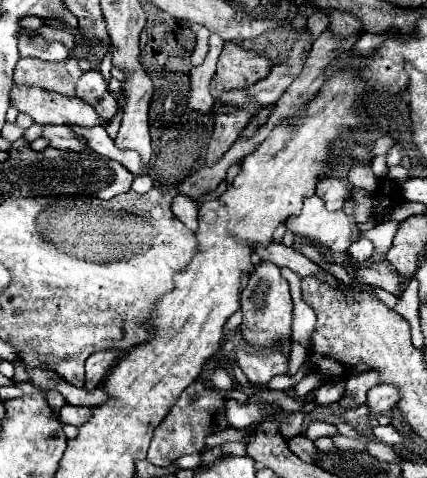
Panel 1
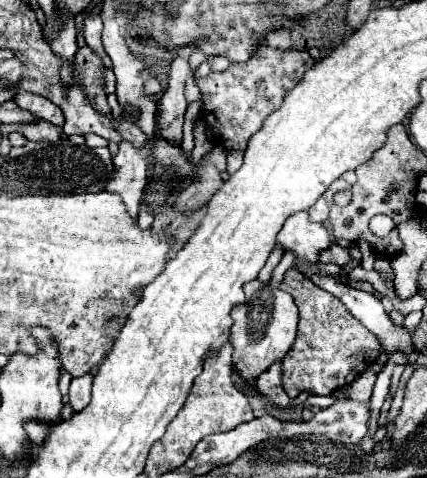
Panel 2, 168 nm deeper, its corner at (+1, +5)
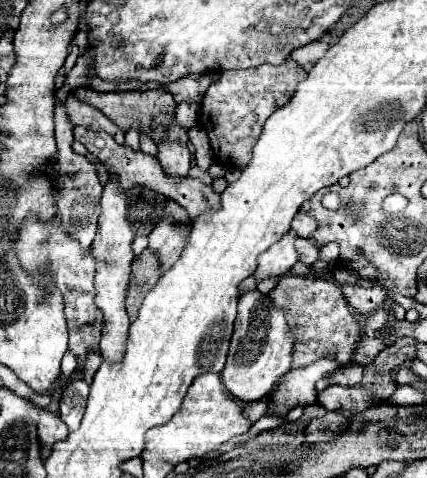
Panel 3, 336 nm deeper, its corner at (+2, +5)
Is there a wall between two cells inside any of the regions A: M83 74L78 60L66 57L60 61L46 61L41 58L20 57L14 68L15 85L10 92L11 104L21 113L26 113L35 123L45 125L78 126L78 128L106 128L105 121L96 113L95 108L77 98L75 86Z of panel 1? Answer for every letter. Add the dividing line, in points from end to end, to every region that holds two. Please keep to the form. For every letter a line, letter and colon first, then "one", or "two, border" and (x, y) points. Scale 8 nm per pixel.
A: two, border (15, 85), (36, 85), (56, 93), (76, 97)

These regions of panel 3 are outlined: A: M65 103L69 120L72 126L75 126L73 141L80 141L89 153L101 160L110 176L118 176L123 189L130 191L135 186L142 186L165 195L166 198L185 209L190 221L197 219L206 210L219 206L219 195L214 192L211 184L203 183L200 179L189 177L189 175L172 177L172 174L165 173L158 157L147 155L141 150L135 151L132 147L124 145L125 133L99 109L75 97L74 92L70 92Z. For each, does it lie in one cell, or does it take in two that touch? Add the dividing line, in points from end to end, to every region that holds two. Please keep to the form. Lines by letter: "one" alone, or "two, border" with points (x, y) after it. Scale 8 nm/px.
A: two, border (75, 126), (81, 125), (107, 132), (117, 142), (123, 144)

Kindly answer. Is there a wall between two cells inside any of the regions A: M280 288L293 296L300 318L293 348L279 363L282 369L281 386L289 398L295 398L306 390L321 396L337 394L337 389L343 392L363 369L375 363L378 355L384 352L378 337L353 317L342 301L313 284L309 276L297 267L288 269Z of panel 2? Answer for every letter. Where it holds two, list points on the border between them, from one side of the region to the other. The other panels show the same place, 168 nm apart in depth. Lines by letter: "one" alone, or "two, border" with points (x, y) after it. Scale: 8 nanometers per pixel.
A: one

